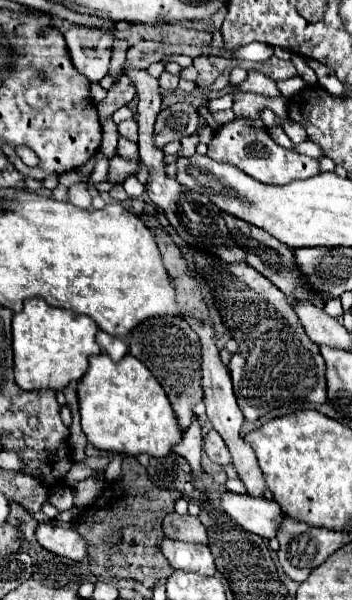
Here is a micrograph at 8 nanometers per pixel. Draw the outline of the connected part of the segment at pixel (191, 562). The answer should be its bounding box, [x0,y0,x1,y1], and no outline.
[158,538,216,576]

